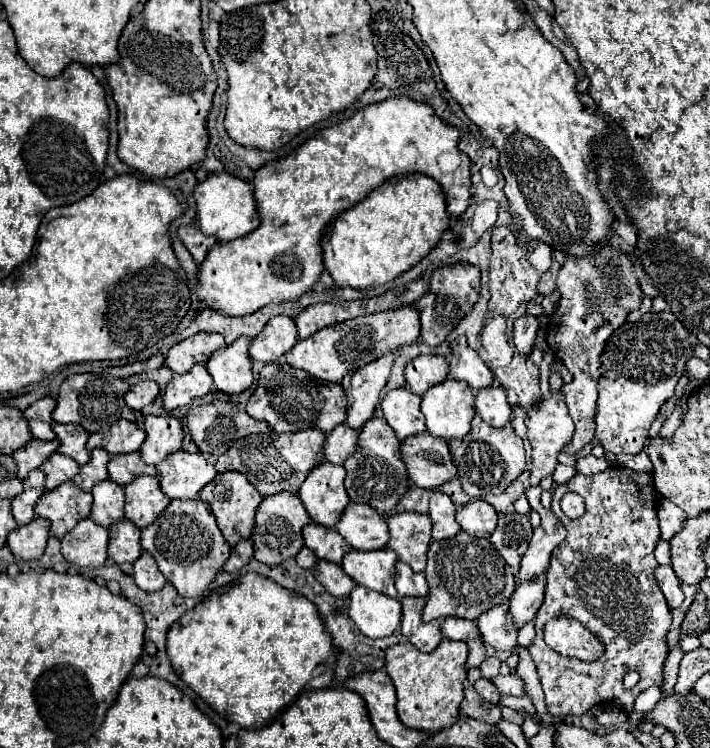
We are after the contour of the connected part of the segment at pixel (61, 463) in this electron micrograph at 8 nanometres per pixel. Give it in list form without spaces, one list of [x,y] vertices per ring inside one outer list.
[[[53,453],[53,457],[49,457],[49,461],[45,461],[45,465],[41,465],[41,469],[47,475],[47,491],[59,487],[65,481],[71,481],[77,473],[79,473],[79,465],[77,461],[73,461],[71,457]]]

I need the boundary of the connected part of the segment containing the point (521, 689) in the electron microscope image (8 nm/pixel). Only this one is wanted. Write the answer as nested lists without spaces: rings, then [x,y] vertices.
[[[497,675],[491,679],[491,683],[495,683],[495,687],[501,691],[501,693],[507,693],[507,695],[515,695],[515,697],[523,697],[527,695],[525,691],[525,683],[519,675]]]

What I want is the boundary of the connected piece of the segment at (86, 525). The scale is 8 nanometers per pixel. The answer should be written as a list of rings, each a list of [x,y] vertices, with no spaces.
[[[81,519],[73,531],[61,539],[61,553],[79,567],[101,567],[107,563],[109,531],[93,519]]]

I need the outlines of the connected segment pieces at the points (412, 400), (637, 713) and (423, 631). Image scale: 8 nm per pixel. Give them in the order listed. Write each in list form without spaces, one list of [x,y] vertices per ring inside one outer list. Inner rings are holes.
[[[405,387],[389,391],[381,401],[381,411],[385,415],[385,421],[393,427],[399,441],[425,431],[425,419],[419,409],[419,403],[421,397]]]
[[[653,685],[640,693],[635,700],[633,712],[629,715],[630,722],[637,724],[639,721],[641,721],[640,718],[643,716],[643,714],[651,711],[660,700],[661,696],[661,690],[656,685]]]
[[[403,597],[401,599],[401,635],[405,641],[413,643],[419,651],[431,653],[441,643],[441,629],[437,621],[423,623],[421,611],[425,607],[425,599],[419,597]]]

